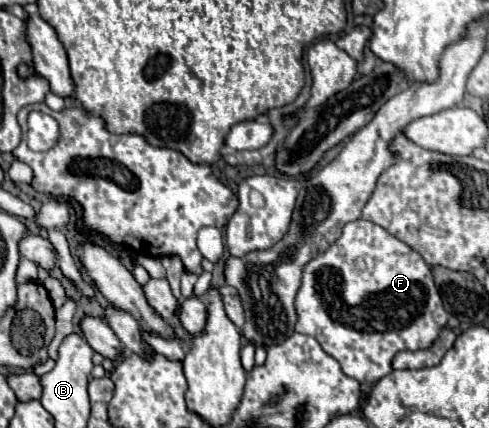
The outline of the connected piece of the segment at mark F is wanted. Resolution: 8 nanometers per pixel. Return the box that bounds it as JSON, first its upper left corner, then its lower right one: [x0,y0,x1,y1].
[295,220,447,384]

